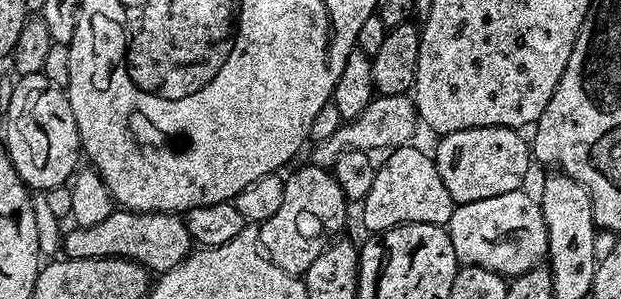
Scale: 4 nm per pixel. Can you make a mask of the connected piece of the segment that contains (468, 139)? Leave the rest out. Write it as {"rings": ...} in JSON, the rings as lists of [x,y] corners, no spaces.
{"rings":[[[478,127],[442,136],[433,158],[451,202],[485,201],[485,197],[520,190],[527,170],[533,167],[533,156],[528,140],[519,135],[513,127]]]}

